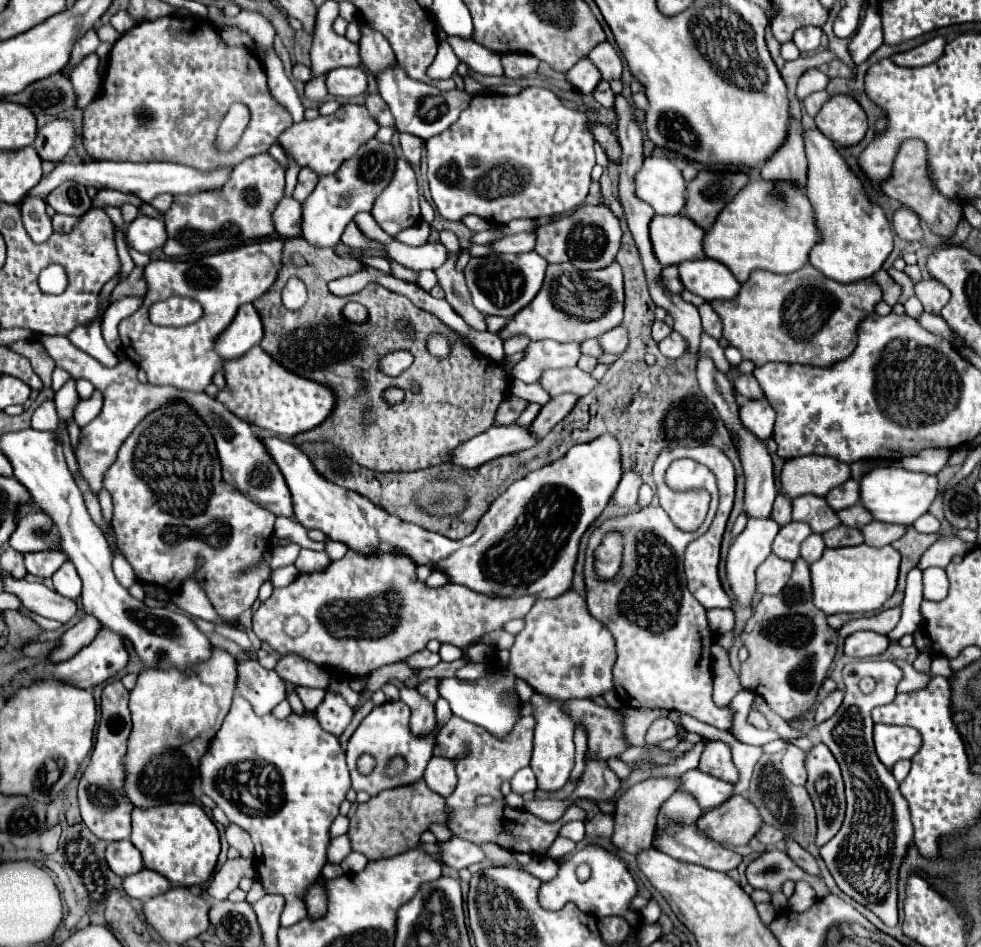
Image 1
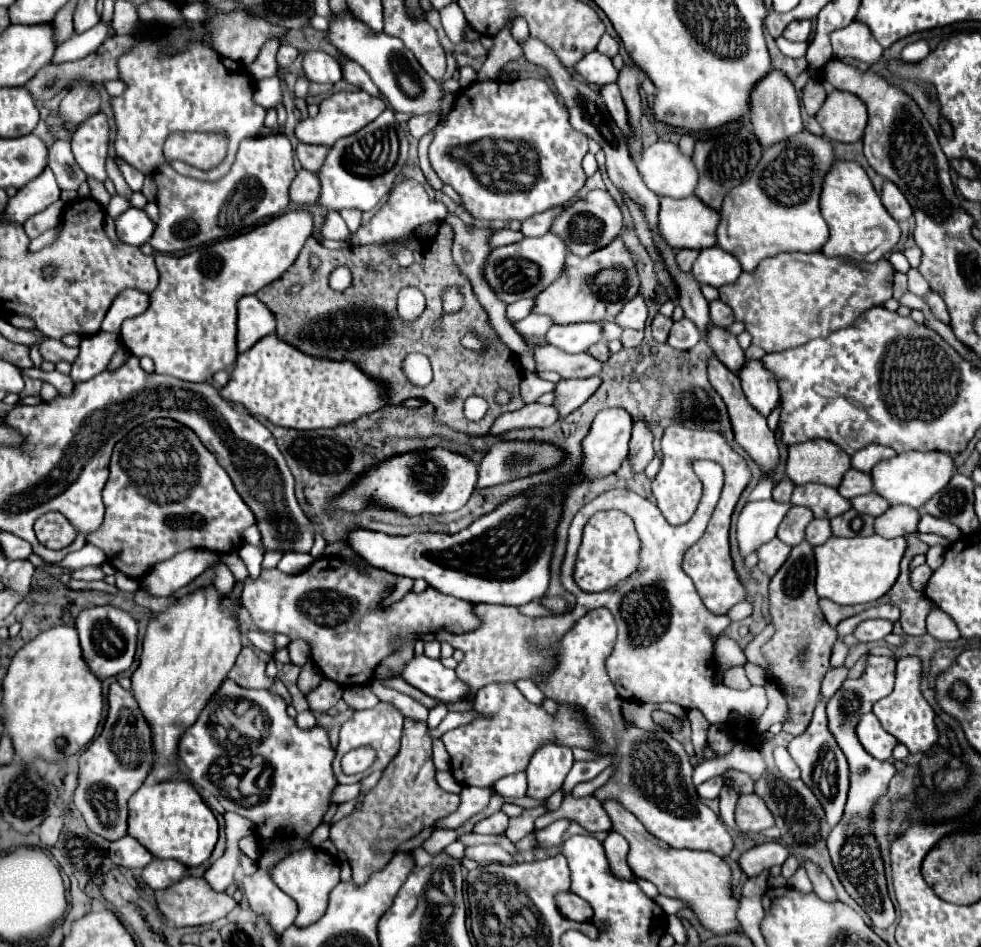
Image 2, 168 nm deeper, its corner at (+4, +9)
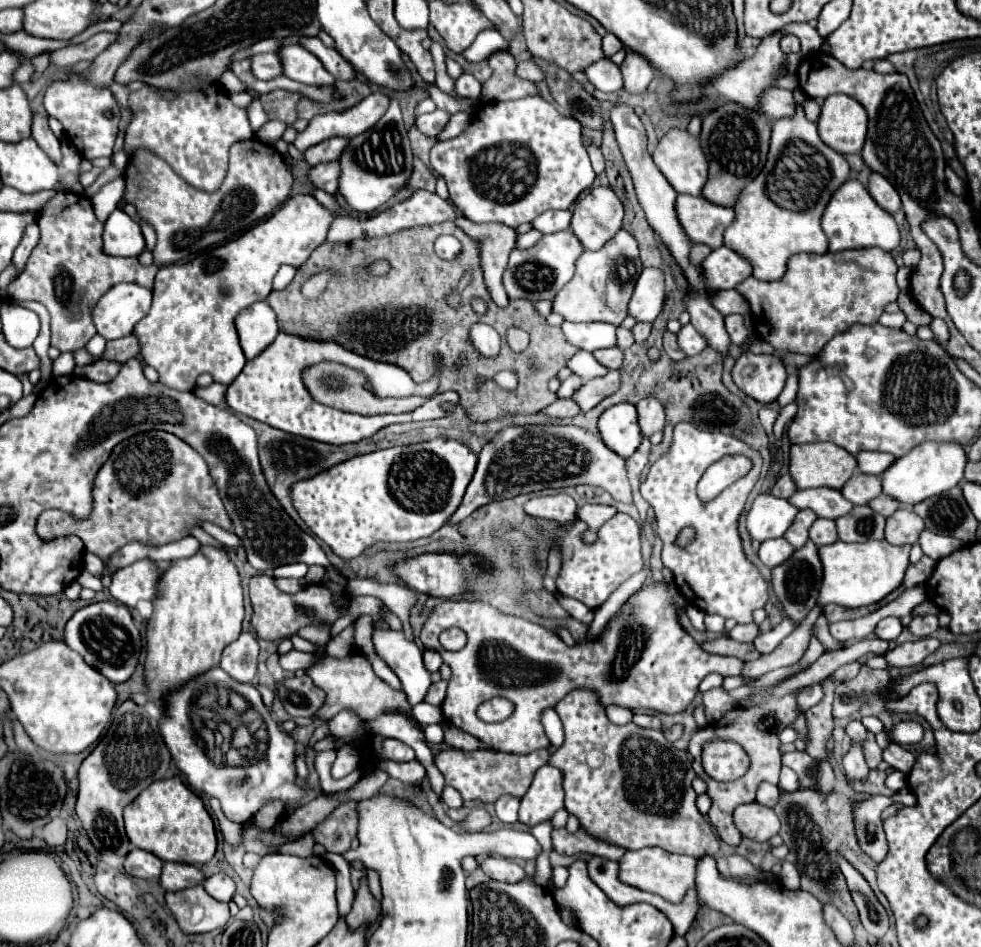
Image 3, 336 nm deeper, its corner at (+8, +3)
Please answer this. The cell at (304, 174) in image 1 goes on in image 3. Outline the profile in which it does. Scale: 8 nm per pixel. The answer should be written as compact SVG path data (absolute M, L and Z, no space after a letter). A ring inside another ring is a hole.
M331 138L327 142L321 142L317 146L311 146L303 152L303 158L309 166L317 166L317 164L327 164L327 162L335 162L341 156L341 150L345 146L345 138Z

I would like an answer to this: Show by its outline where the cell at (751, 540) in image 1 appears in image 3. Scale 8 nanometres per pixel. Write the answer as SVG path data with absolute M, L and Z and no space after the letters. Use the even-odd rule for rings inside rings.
M757 496L747 512L747 532L751 540L765 542L769 538L779 538L791 526L795 514L799 510L791 506L787 500L775 496Z

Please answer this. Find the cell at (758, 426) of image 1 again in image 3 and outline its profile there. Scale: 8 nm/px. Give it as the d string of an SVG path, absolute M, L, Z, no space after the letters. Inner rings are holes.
M745 352L733 366L733 382L753 400L771 404L781 394L787 380L785 366L773 354Z

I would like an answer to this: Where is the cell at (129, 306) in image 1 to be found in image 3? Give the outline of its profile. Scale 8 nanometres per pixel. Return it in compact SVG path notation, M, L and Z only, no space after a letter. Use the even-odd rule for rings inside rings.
M137 284L113 286L93 308L93 324L105 340L129 336L133 326L149 312L151 290Z

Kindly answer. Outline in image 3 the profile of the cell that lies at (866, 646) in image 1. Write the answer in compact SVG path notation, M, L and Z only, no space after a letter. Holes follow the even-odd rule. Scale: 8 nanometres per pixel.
M883 618L875 628L875 636L889 642L889 640L895 640L901 634L901 630L903 630L903 626L901 626L899 618Z

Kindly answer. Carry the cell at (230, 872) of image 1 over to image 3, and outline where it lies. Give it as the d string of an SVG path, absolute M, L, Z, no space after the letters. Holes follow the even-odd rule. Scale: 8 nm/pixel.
M213 874L211 878L205 878L203 888L207 890L207 894L221 902L229 902L235 894L235 882L227 874Z

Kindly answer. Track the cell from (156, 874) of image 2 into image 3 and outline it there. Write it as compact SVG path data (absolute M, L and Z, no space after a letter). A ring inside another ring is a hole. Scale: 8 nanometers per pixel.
M165 862L163 872L159 876L159 884L165 892L177 892L185 890L189 886L195 886L203 880L203 872L197 866L189 864L177 864L177 862Z

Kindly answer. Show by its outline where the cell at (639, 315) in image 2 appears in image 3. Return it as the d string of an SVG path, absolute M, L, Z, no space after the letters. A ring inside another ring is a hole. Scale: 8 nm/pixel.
M645 268L637 280L627 314L633 316L637 322L653 322L661 312L663 298L665 298L663 272Z

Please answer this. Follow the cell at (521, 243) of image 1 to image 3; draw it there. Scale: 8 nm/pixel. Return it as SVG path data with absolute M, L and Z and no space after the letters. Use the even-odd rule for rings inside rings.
M545 212L541 216L537 216L531 224L535 230L539 230L541 234L553 234L559 230L567 230L571 222L571 212Z

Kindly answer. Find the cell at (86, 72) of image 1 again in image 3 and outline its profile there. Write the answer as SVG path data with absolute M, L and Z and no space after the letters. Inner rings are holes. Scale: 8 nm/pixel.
M25 62L23 66L19 66L19 70L15 72L15 82L17 84L23 84L23 82L29 82L31 76L35 72L35 66L31 66L31 62Z

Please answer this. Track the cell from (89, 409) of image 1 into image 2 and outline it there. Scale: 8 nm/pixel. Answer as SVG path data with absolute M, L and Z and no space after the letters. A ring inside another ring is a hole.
M35 367L20 370L23 376L51 382L51 384L57 388L57 392L63 394L63 396L67 396L67 394L73 392L73 380L71 380L71 376L67 376L67 374L61 374L61 372L57 372L57 370L53 370L53 372L41 372L41 370L37 370Z

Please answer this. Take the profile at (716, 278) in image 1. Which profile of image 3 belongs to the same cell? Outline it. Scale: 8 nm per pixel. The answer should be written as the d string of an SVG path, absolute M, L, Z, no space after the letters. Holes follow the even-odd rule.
M727 246L713 250L701 262L701 268L703 268L705 284L711 290L731 290L739 282L751 276L749 262L741 258L737 252L729 250Z

